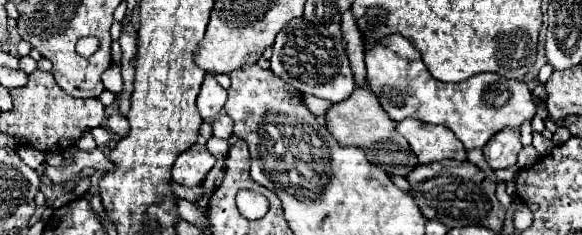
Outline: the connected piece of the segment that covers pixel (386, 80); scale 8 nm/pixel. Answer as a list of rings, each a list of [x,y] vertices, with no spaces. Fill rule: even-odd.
[[[397,33],[383,37],[383,41],[373,47],[365,47],[365,67],[369,89],[393,121],[411,117],[423,123],[443,125],[455,133],[465,149],[483,147],[503,127],[521,127],[523,121],[531,121],[537,113],[523,81],[511,81],[495,73],[473,75],[463,83],[437,81],[423,65],[419,51]]]

